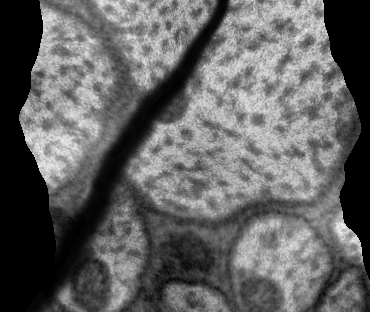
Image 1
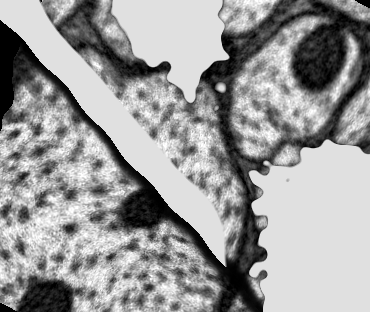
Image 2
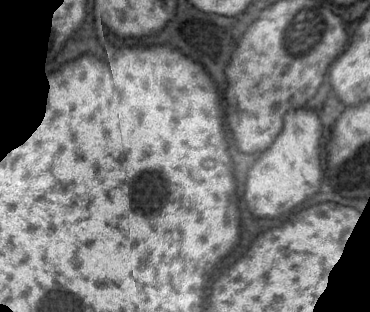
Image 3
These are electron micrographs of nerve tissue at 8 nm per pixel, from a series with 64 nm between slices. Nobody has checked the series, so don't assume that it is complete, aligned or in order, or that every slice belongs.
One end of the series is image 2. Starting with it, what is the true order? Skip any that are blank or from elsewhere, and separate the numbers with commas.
2, 3, 1

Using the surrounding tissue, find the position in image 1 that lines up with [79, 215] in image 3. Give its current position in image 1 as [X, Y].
[241, 62]

